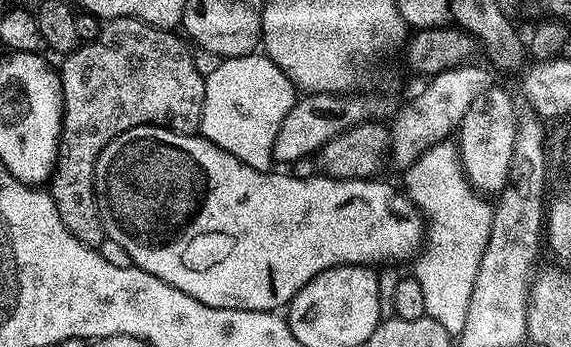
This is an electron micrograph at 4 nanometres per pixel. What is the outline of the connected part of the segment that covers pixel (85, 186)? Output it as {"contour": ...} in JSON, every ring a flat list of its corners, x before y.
{"contour":[[114,17,101,24,100,34,94,40,83,42,63,58,64,66,59,66,58,72,60,75,60,90,64,96,64,111,60,114,60,146,56,148,56,165,52,169,50,192,58,207,58,215,62,215,62,223,66,223,70,233,83,245,88,246,89,249,99,250,100,244,106,240,104,220,100,218,100,202,96,192,96,160,102,155,105,147,118,135,122,135,139,125,163,125,165,129,172,129,176,133,195,134,199,130,200,120,202,119,202,103,204,102,205,74,202,69,200,73,195,59,192,58,191,51,193,52,189,42,179,32,171,29,156,29,153,25,147,25,144,21,138,20,137,17]]}

